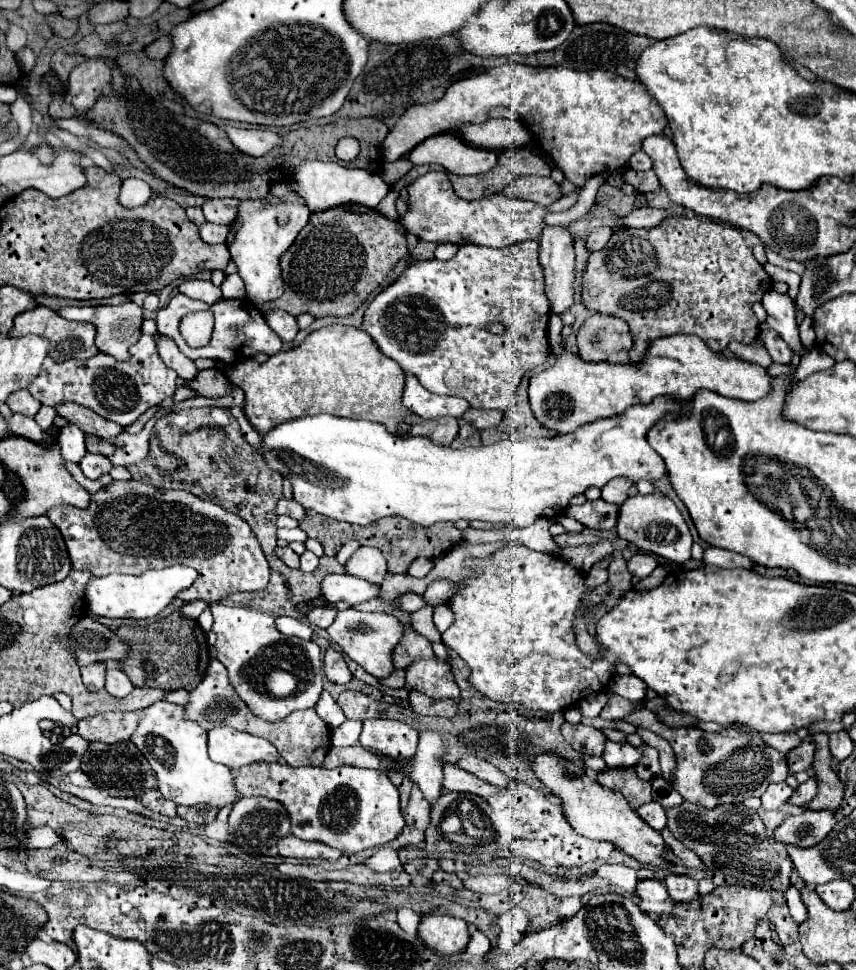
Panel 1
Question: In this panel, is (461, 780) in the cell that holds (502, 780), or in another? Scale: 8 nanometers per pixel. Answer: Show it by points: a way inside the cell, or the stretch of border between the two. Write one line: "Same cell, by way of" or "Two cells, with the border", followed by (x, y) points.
Two cells, with the border (456, 765), (460, 769), (468, 771), (468, 773), (501, 789)

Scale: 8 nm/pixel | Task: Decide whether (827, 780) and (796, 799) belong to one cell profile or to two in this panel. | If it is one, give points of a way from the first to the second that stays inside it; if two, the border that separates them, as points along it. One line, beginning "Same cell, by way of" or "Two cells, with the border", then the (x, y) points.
Two cells, with the border (804, 806), (818, 794), (818, 780), (815, 777)

